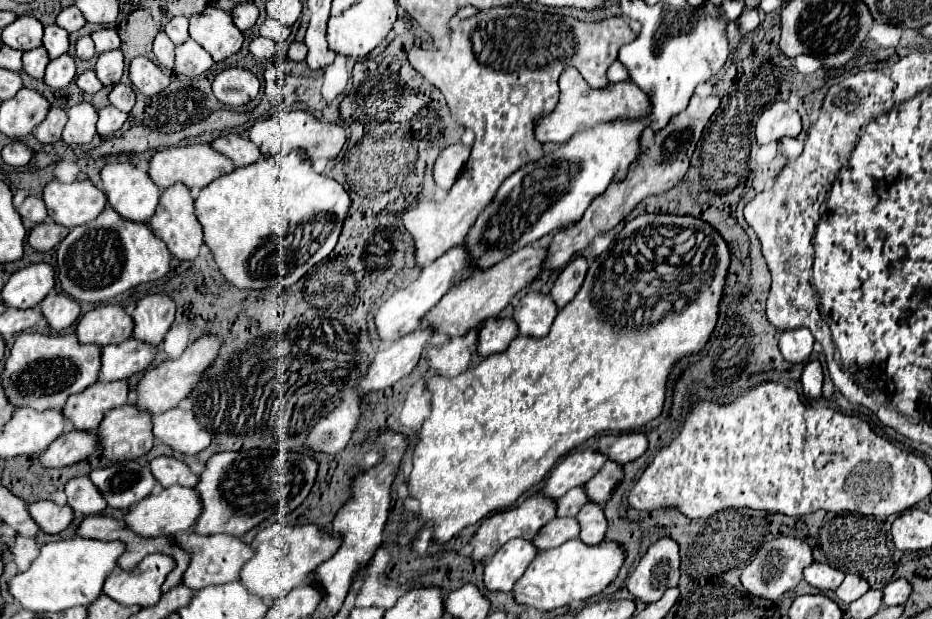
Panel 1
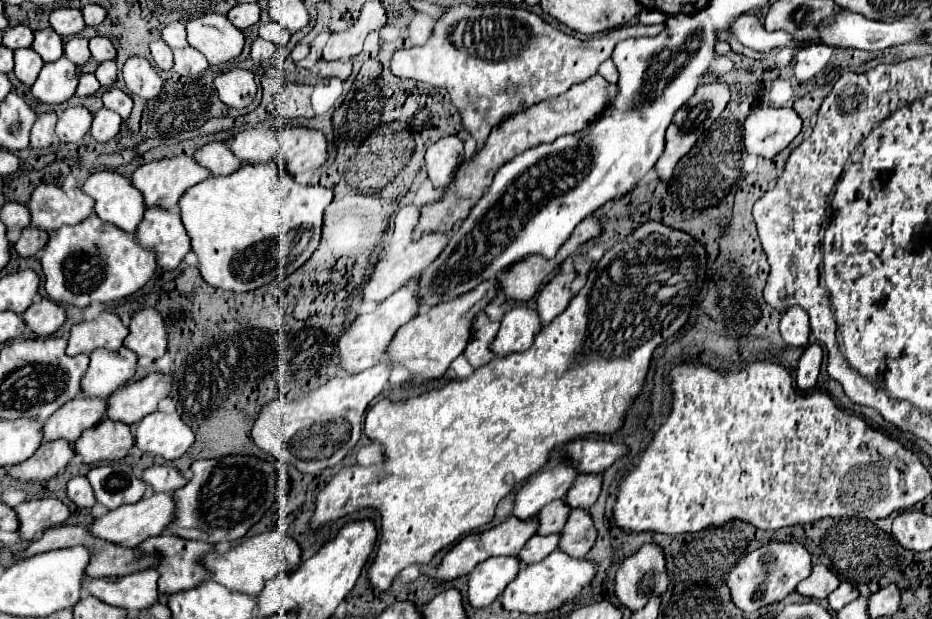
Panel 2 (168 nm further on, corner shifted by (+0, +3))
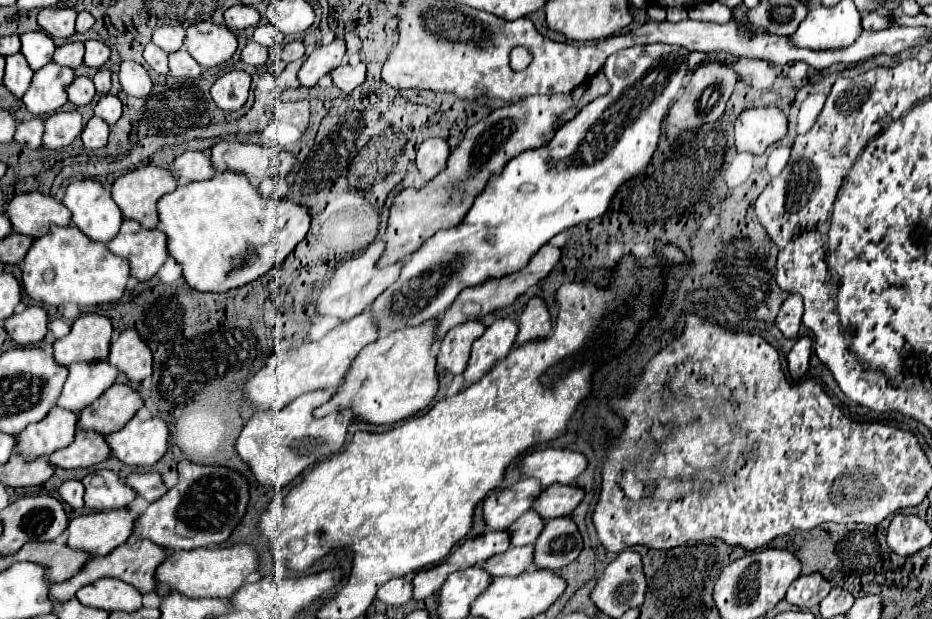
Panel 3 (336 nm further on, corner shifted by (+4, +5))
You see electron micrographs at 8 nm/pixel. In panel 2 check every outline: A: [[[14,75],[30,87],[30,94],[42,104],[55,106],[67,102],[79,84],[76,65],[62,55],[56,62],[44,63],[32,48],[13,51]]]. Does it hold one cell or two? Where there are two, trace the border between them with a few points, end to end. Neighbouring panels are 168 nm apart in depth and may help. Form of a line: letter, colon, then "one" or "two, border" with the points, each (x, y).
A: two, border (44, 63), (37, 75), (31, 87)

